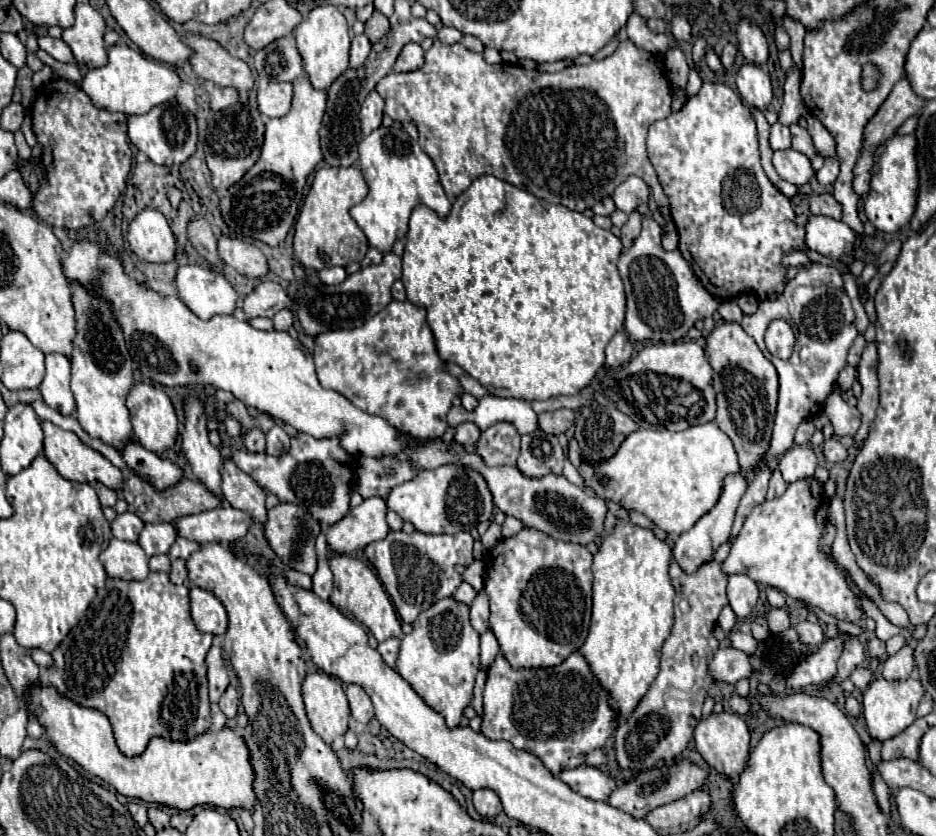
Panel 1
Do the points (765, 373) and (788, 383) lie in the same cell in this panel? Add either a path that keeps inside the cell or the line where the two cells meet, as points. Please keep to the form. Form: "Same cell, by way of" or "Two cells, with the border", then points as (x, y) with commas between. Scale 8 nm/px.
Two cells, with the border (741, 323), (743, 330), (754, 338), (761, 352), (768, 357), (778, 372), (778, 400), (771, 441), (769, 442), (768, 450), (761, 458)

